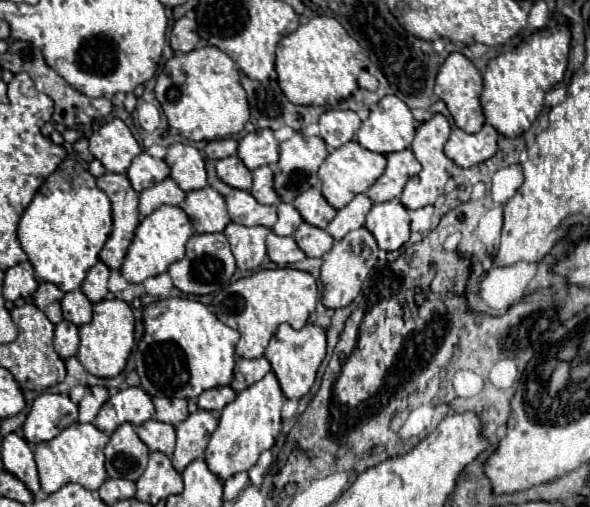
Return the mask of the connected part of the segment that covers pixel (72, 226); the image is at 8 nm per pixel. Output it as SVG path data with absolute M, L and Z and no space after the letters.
M64 159L26 207L18 223L18 241L34 267L36 279L54 283L66 293L82 285L88 269L98 261L110 229L110 199L76 159Z

